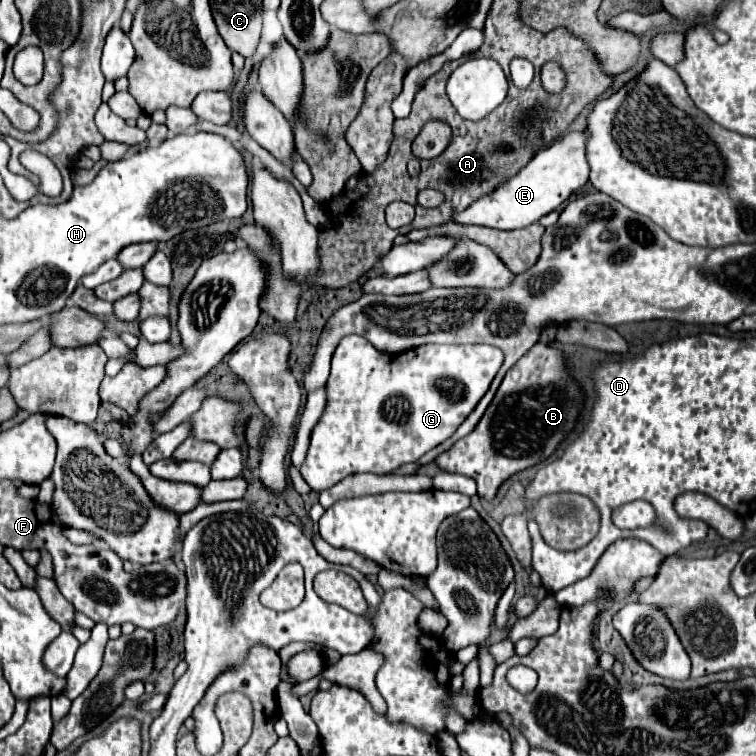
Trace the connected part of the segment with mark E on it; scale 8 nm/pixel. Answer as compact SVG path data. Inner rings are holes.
M585 131L567 133L561 141L555 141L551 147L541 149L517 175L509 177L489 195L477 199L477 203L469 205L465 211L453 215L453 221L461 225L483 225L493 229L523 229L539 221L543 215L555 211L573 191L581 189L589 181L585 139Z

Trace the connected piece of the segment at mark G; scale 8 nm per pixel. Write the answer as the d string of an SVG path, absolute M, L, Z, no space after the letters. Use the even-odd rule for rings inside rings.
M347 335L345 339L341 339L341 343L337 345L333 359L331 359L331 375L327 379L327 405L323 415L319 417L317 425L311 431L311 443L309 443L309 451L307 457L301 465L301 475L307 481L313 491L320 492L335 485L337 481L341 481L341 475L353 475L353 473L389 473L397 467L401 467L403 463L411 463L415 459L419 459L423 453L427 453L429 449L433 449L437 443L445 441L447 437L451 437L455 433L455 429L465 421L465 417L475 409L475 405L479 403L479 399L487 393L493 377L497 375L499 367L503 363L503 351L493 347L493 345L421 345L415 349L409 349L405 353L399 355L391 355L391 353L381 353L377 351L365 337L361 335Z

